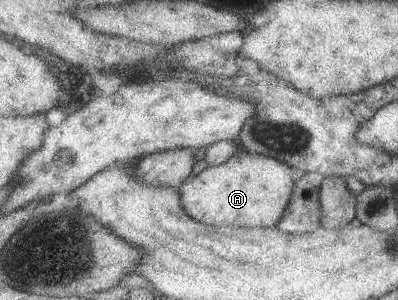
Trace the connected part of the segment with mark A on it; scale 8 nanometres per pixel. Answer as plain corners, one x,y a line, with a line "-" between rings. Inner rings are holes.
239,148
225,164
207,166
179,191
185,210
196,221
218,227
276,228
292,203
300,175
286,162

